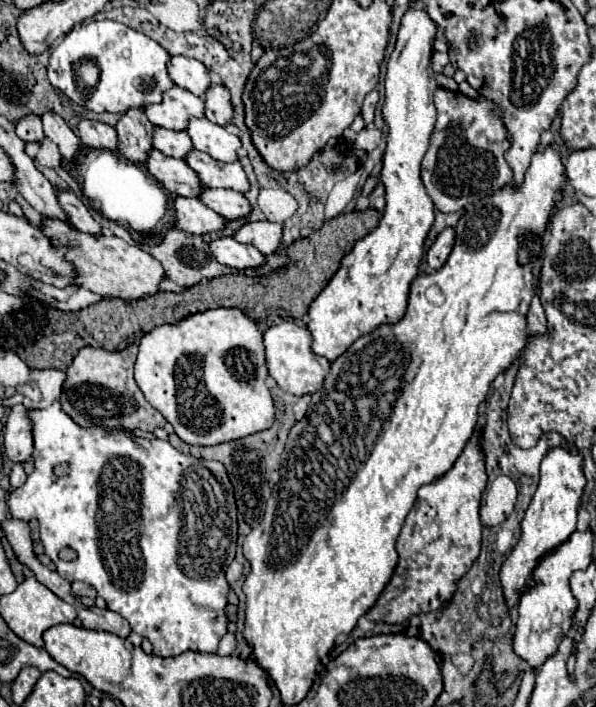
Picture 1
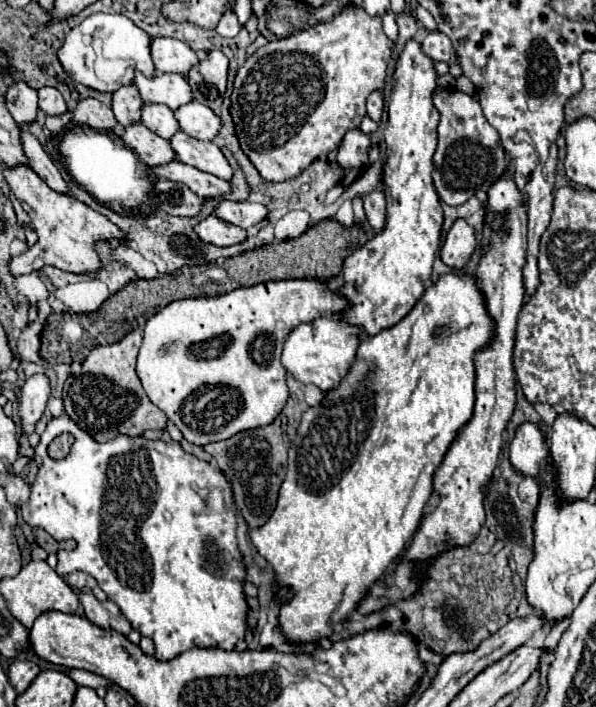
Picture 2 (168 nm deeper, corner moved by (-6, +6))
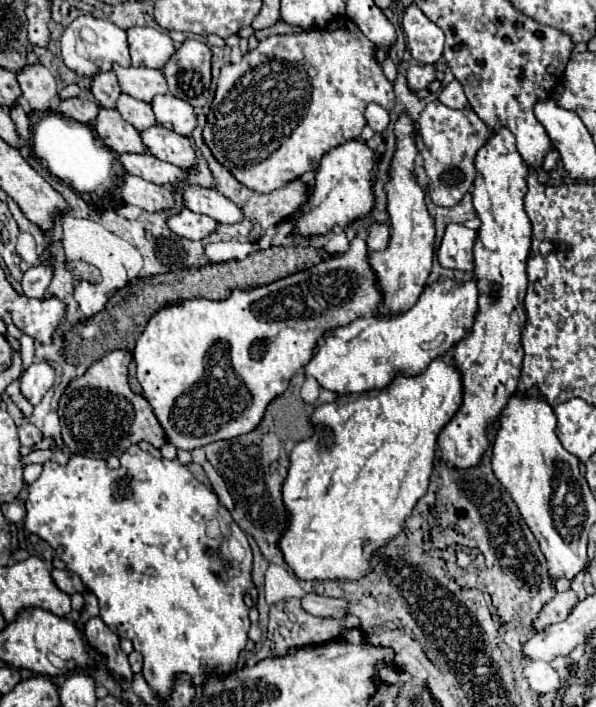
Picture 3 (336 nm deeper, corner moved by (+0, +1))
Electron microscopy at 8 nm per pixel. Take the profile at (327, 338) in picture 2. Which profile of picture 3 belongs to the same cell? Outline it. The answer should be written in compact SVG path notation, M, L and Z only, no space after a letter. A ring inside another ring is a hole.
M439 278L435 284L425 286L417 304L399 316L367 316L357 318L347 326L329 330L317 342L317 352L303 366L305 376L315 378L319 386L337 394L359 394L367 390L385 388L399 372L419 374L429 362L447 350L451 350L463 336L469 334L477 312L477 286L475 280L453 288L451 278ZM439 334L445 334L441 346L423 350L423 344L433 342Z

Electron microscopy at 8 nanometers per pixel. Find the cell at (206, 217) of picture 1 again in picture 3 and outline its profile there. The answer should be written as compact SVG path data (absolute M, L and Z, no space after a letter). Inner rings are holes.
M127 174L121 180L119 192L127 204L139 206L147 212L163 212L163 210L171 210L175 206L173 188L157 186L143 178L131 176L131 174Z

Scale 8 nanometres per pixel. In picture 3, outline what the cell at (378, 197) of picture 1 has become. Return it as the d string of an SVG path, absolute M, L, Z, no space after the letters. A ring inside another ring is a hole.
M371 224L367 230L367 246L369 250L383 250L389 242L389 226L387 224Z

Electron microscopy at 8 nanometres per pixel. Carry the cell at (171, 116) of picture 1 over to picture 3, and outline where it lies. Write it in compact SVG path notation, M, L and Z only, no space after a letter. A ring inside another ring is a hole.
M113 66L113 72L119 78L119 86L125 94L151 102L157 94L167 94L169 88L165 86L165 76L161 70L151 70L151 68L123 68L123 66Z

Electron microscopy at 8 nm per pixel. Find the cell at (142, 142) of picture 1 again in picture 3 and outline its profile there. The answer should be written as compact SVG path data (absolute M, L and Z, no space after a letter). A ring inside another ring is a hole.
M99 72L95 78L93 78L93 96L95 100L109 108L109 110L115 110L115 104L117 104L117 98L121 94L121 88L119 88L119 82L117 82L117 76L113 72Z

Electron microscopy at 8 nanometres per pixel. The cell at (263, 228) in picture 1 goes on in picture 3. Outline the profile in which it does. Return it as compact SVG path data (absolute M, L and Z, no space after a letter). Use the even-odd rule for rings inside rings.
M187 186L183 198L185 198L185 206L191 212L211 216L219 224L237 224L245 218L241 208L235 202L229 202L229 198L225 198L223 194L217 194L217 190Z

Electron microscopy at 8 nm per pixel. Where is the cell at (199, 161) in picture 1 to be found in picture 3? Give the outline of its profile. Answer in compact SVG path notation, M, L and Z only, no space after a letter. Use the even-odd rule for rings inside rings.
M153 126L141 132L141 138L143 138L143 144L151 150L151 154L157 156L159 160L175 164L183 170L191 170L197 166L197 154L189 138L173 134L163 126Z

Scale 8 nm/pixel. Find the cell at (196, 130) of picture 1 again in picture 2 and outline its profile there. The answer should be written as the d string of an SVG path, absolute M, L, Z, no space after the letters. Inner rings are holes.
M189 101L187 105L175 109L173 115L181 131L203 141L213 141L213 137L217 135L221 127L221 119L207 105L197 101Z

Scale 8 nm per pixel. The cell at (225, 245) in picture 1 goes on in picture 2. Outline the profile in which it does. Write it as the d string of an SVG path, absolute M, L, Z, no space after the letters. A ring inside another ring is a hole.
M215 215L205 217L193 229L195 229L195 233L199 235L201 241L213 243L213 245L219 245L219 247L235 245L235 243L239 243L239 241L243 241L247 237L245 229L239 229L239 227L235 227L231 223L225 223L221 219L217 219Z

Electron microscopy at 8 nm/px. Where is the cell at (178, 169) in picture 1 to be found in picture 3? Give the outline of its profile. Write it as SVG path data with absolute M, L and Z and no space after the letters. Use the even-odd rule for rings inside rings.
M99 108L99 116L95 120L95 132L117 154L145 154L145 144L141 142L141 134L121 118L117 110Z

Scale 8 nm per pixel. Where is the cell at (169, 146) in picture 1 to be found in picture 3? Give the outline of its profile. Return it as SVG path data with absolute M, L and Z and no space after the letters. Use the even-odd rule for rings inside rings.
M127 94L119 96L117 110L123 116L123 120L127 120L129 124L133 124L139 132L157 124L157 120L153 118L153 108L147 102L135 100L135 98L127 96Z

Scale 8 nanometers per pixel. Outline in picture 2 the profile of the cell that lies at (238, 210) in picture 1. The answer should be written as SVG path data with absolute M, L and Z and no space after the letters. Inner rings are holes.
M177 159L163 165L155 165L151 171L155 173L155 177L163 177L163 179L187 185L199 197L221 197L223 193L229 193L229 183L225 179L199 171L191 165L183 165Z

